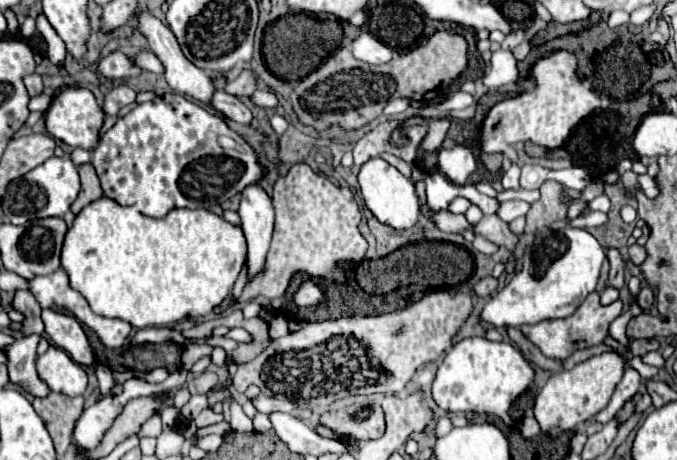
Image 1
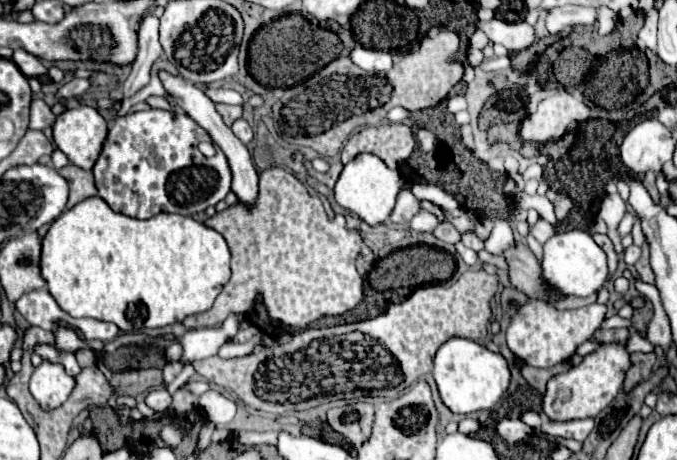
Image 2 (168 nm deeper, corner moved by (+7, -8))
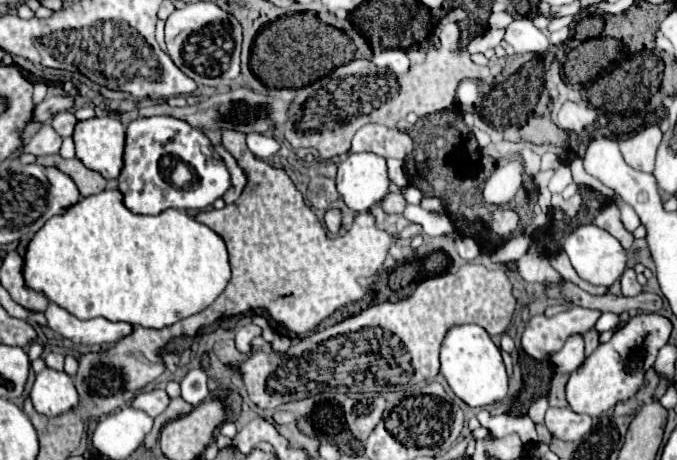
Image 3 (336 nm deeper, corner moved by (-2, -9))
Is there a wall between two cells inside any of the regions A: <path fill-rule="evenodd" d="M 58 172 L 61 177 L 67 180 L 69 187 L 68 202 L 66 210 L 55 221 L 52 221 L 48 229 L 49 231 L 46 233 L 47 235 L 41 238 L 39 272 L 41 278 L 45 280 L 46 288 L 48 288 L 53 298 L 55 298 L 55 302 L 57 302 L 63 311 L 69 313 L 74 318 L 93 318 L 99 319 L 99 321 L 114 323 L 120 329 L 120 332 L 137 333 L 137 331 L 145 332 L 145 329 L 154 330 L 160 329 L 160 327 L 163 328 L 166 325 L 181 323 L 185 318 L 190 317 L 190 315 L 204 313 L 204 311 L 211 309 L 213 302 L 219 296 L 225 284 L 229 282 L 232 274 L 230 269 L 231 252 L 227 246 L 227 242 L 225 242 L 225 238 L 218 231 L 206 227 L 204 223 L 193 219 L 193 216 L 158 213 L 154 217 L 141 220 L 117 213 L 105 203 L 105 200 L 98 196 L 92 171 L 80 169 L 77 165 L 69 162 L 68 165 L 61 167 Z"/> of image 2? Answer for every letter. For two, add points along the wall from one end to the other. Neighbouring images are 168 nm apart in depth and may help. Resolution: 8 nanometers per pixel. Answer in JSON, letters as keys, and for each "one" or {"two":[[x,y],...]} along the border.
{"A":{"two":[[97,196],[88,196],[66,208]]}}

